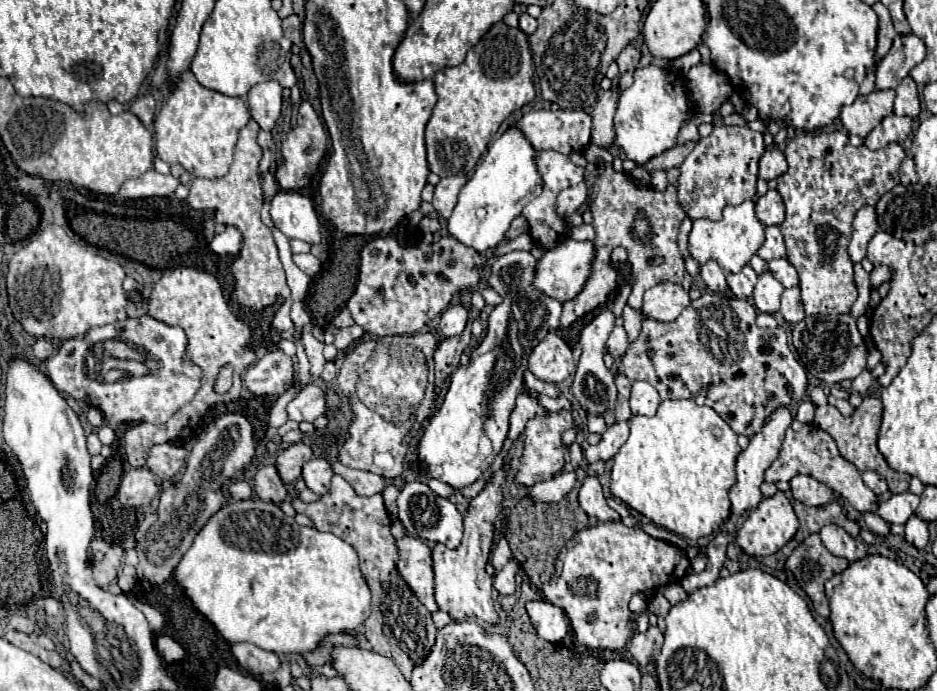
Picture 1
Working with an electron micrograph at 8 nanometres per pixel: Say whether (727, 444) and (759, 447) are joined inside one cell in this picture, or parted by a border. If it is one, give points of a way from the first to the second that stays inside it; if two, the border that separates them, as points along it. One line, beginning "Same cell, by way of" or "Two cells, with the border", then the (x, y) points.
Two cells, with the border (731, 516), (729, 493), (737, 480), (735, 463), (741, 449)

